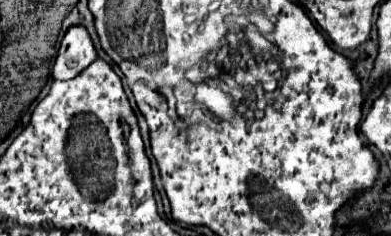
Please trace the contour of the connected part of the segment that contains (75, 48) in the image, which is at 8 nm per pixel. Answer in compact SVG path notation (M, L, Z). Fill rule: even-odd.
M71 25L65 31L61 41L55 65L53 65L53 79L73 79L83 67L91 65L97 59L93 41L85 29L85 25Z

